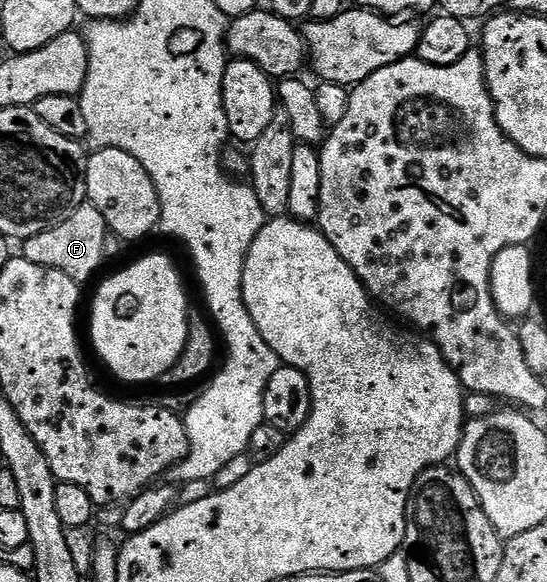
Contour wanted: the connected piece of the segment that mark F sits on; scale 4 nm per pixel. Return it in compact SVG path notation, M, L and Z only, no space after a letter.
M82 203L82 206L76 209L67 212L51 229L40 231L40 235L25 238L21 242L20 256L28 259L28 263L40 263L40 267L64 271L68 279L85 283L101 267L102 260L106 257L108 230L104 215L100 215L94 205Z

